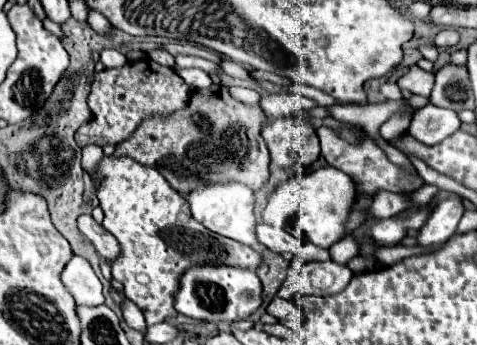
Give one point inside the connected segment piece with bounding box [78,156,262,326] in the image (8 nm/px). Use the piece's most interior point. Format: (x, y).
(159, 239)

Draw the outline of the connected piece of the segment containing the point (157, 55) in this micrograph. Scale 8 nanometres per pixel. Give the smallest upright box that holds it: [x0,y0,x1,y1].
[148,48,174,68]

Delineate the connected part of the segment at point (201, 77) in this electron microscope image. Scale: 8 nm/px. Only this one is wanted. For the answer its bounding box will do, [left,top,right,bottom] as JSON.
[174,68,212,90]

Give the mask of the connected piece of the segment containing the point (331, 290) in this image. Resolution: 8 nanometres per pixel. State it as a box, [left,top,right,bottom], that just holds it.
[278,262,354,300]

